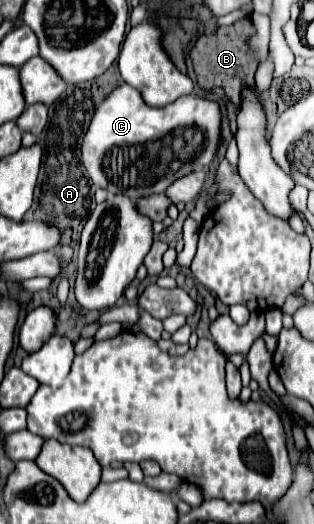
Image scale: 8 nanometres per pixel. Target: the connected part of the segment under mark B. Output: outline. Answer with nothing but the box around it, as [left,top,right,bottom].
[190,19,259,105]

